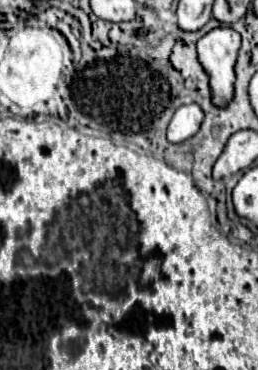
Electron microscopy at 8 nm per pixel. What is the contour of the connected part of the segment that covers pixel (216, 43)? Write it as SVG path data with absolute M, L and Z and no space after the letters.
M229 25L215 27L197 41L197 55L201 65L211 77L211 93L215 105L231 101L231 91L235 81L233 65L239 47L241 47L241 35Z

